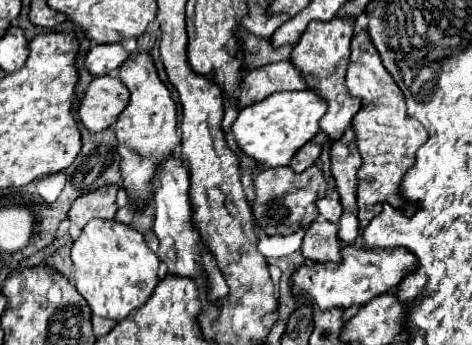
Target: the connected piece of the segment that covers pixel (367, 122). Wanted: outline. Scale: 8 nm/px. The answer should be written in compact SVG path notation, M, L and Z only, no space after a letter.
M366 29L352 37L352 55L346 75L346 87L352 97L362 101L362 109L352 119L352 129L356 133L358 151L362 155L362 165L358 169L358 219L364 229L372 217L380 213L376 207L382 201L392 201L398 207L400 201L400 179L412 167L416 149L426 143L426 131L420 121L412 119L406 113L406 103L402 91L396 87L396 81L390 77L386 67L380 61L380 55Z

